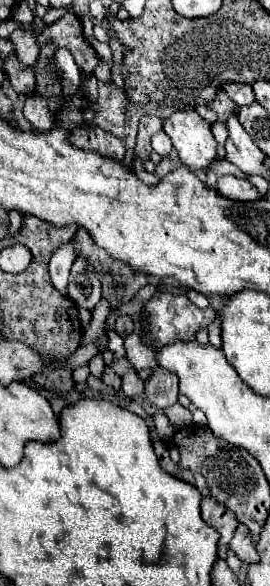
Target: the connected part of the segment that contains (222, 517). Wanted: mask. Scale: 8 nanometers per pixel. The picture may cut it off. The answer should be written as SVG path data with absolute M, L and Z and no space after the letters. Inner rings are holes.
M203 498L201 502L201 516L203 520L213 526L219 532L219 556L226 560L227 550L229 550L229 540L233 538L233 532L237 528L237 518L235 514L231 514L231 510L227 510L225 506L219 506L215 502L215 498Z

